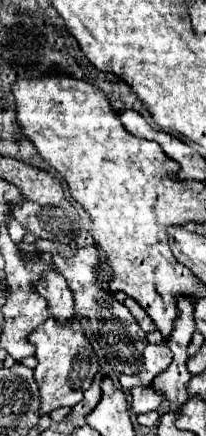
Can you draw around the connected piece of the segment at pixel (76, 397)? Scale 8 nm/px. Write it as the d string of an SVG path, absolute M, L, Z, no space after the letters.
M46 321L38 331L32 331L28 341L36 347L38 365L34 367L34 379L38 383L40 393L40 415L48 415L58 407L74 407L82 401L84 391L92 385L94 375L100 371L100 361L94 351L94 345L88 337L84 337L82 325L78 321L68 323L68 327L58 327L54 321Z

